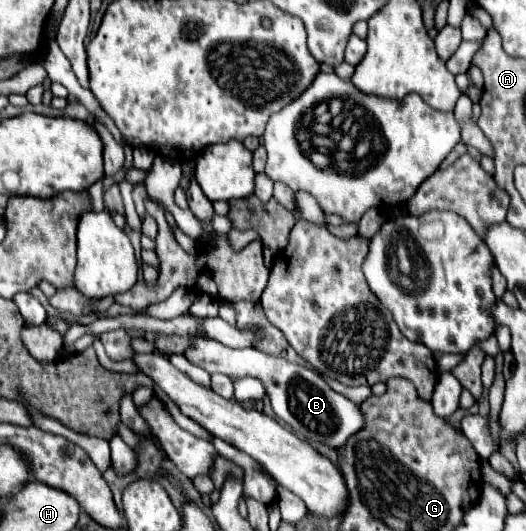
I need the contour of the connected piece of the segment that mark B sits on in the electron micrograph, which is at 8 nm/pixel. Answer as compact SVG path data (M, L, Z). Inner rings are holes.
M196 338L194 348L184 356L192 364L204 368L210 374L220 372L226 374L228 378L236 376L260 378L270 396L276 416L282 418L286 424L290 424L292 430L308 442L324 442L330 448L340 448L354 432L358 432L358 428L362 428L362 414L358 412L358 404L334 392L324 382L324 378L312 368L286 362L284 358L268 356L256 348L234 350L224 344L218 344L216 340L204 340L204 338Z

